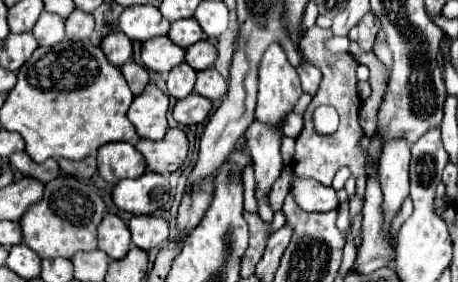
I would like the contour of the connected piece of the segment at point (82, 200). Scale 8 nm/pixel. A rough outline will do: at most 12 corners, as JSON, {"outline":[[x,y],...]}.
{"outline":[[63,174],[19,224],[41,258],[97,250],[101,196]]}

